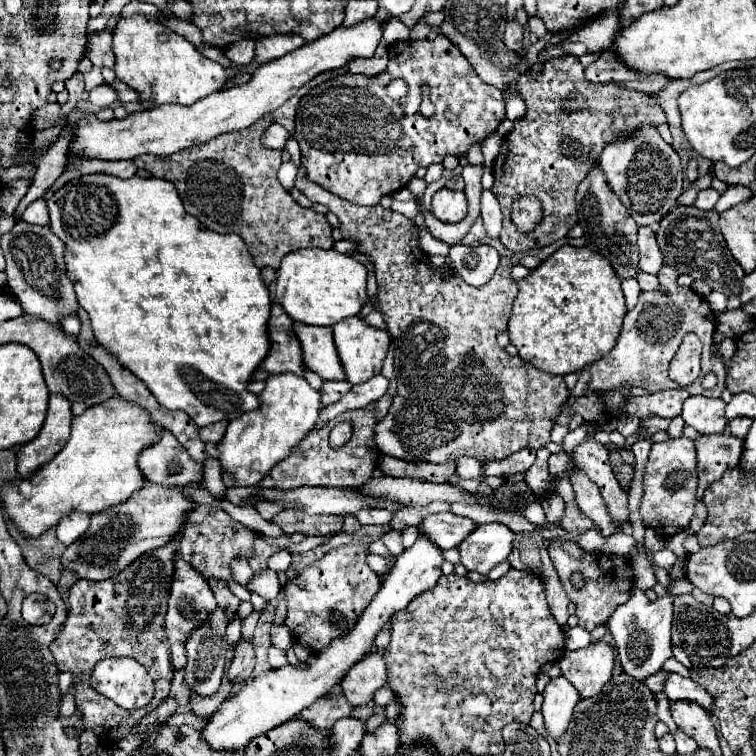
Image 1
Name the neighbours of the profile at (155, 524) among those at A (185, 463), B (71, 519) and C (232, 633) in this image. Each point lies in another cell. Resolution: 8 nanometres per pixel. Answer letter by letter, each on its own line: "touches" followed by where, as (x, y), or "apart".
A: touches (164, 485)
B: touches (83, 534)
C: apart

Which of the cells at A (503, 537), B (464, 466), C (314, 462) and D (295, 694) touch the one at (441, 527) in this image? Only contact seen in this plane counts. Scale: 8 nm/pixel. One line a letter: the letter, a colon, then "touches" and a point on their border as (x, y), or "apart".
A: touches (467, 534)
B: apart
C: apart
D: touches (432, 542)

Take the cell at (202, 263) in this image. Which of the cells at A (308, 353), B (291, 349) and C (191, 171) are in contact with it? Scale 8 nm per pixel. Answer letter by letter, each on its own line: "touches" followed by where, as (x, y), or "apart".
A: apart
B: touches (269, 341)
C: touches (202, 225)

